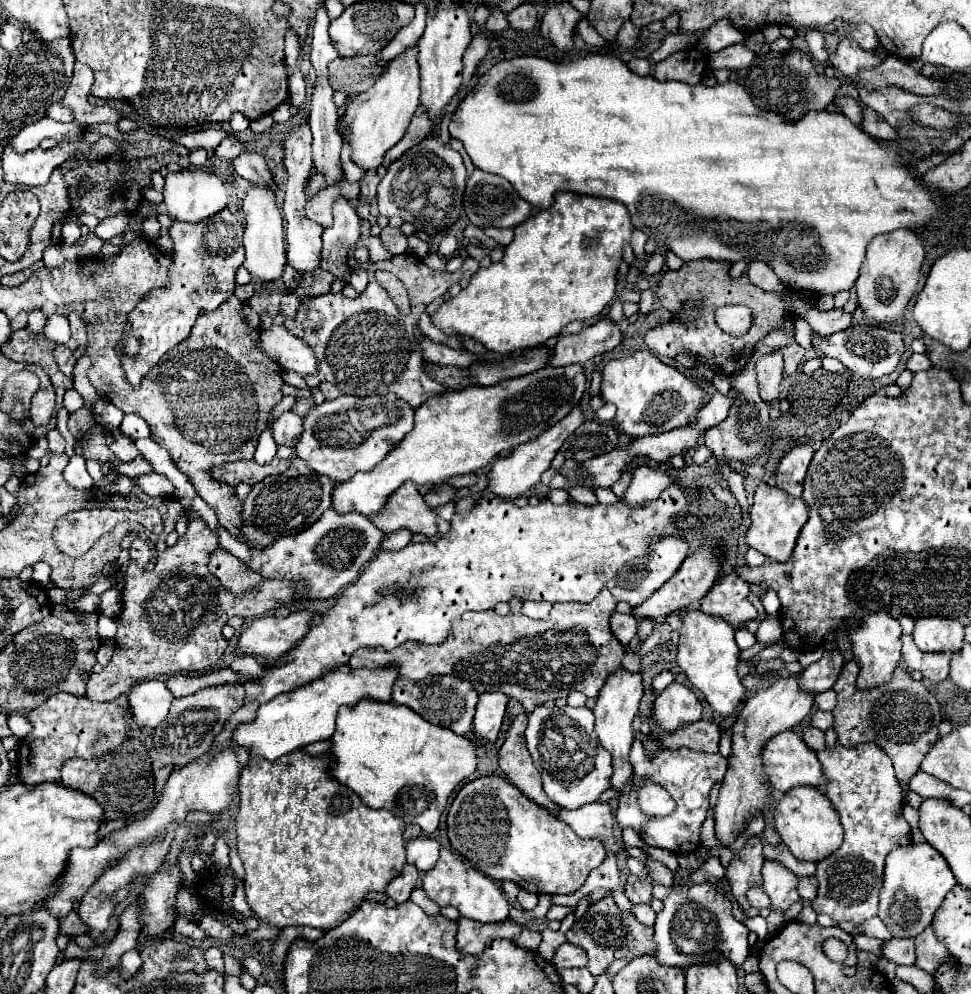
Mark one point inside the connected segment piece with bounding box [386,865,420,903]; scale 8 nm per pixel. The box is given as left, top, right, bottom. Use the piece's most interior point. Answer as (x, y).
(400, 889)

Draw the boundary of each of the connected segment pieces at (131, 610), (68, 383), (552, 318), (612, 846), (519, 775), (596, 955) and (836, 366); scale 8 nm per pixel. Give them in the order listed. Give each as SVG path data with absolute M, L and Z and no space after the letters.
M202 519L190 521L186 535L178 539L176 545L158 551L152 571L146 569L152 561L150 547L140 539L130 545L130 565L124 573L126 587L122 591L116 651L112 661L88 679L86 695L90 699L114 701L144 679L178 671L210 669L224 653L226 639L220 639L220 629L230 617L242 615L244 619L250 619L282 605L296 607L298 603L312 601L306 595L308 585L294 579L264 581L244 597L234 597L208 571L210 557L217 547L217 534Z
M16 331L10 339L8 345L4 345L2 353L6 357L12 357L14 361L24 361L24 363L38 363L42 369L48 373L54 389L56 389L56 411L62 409L62 395L72 387L72 379L60 373L58 363L54 359L54 349L56 343L52 343L46 337L36 337L32 331Z
M562 191L562 193L556 193L554 197L554 205L550 209L544 209L544 211L538 211L534 217L530 217L528 221L520 223L516 229L514 229L514 241L504 249L504 257L502 261L498 263L492 263L490 267L486 269L478 269L468 287L462 289L456 297L448 299L434 315L432 315L432 323L442 329L446 335L470 335L474 337L476 341L480 341L488 351L498 351L498 353L512 353L512 351L518 351L518 349L530 349L530 347L536 347L540 343L544 343L548 337L554 337L560 333L562 327L566 327L568 323L572 321L586 321L594 315L598 315L600 311L606 309L606 305L612 301L614 297L614 291L616 291L616 273L618 273L618 267L622 263L622 249L624 245L630 243L632 239L632 223L630 223L630 213L628 209L620 203L620 201L612 201L612 199L602 199L602 197L590 197L590 195L578 195L578 193L570 193L570 191Z
M586 803L572 811L560 807L552 815L556 819L560 819L562 823L566 823L568 827L572 827L578 837L598 839L614 855L620 853L620 845L614 841L614 835L612 835L614 815L612 815L612 807L608 803Z
M520 713L506 733L506 741L498 751L500 771L534 803L548 809L556 809L558 805L554 801L548 801L544 789L540 789L540 773L532 765L532 757L524 745L526 717L528 717L526 713Z
M604 897L596 903L592 903L586 911L586 915L572 927L572 933L566 933L566 939L582 949L586 949L588 953L588 971L596 977L596 973L602 973L604 969L610 967L610 963L614 959L620 959L620 957L626 957L626 959L634 959L638 955L650 955L652 953L652 945L654 941L648 941L652 939L652 931L644 925L640 925L636 921L634 915L630 915L630 923L626 925L624 923L624 917L622 913L616 909L616 903L612 901L612 897Z
M818 357L818 358L822 362L822 366L824 369L832 373L846 373L846 375L848 375L848 377L850 377L851 379L854 379L854 380L856 379L856 376L848 369L843 368L842 363L840 363L836 359L833 359L830 357L824 357L824 358Z

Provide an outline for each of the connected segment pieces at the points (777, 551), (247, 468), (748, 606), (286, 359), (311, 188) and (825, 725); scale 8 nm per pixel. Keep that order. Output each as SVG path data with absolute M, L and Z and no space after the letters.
M760 483L754 491L750 517L752 523L746 531L746 543L772 561L788 561L800 529L808 521L808 509L802 499L784 493L780 487L770 487L768 483Z
M274 457L274 461L266 463L266 465L260 465L254 459L252 461L234 461L234 463L214 467L212 475L214 475L214 479L224 481L228 485L238 485L238 483L256 485L268 475L284 473L290 465L292 465L292 459L280 459L280 457Z
M730 573L714 583L708 595L700 601L700 609L708 615L722 617L734 629L742 627L748 619L758 617L758 611L750 601L750 585L736 577L736 573Z
M272 325L270 329L262 331L260 349L264 349L278 365L292 369L302 377L318 373L318 359L314 351L284 325Z
M314 169L314 171L312 171L312 175L308 177L308 183L306 183L308 197L312 197L312 195L314 195L314 193L318 193L318 191L322 191L324 187L328 187L328 183L326 183L326 175Z
M816 711L812 715L812 727L818 727L822 731L830 729L832 727L832 713L828 713L828 711Z

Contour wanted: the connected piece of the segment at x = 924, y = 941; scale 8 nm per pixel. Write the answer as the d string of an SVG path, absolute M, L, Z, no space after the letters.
M932 925L926 927L920 935L914 937L916 941L916 967L932 973L950 953L948 947L936 937Z

